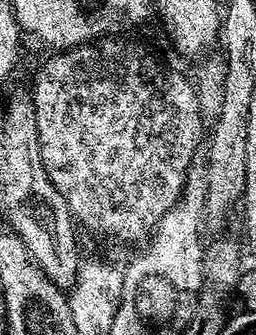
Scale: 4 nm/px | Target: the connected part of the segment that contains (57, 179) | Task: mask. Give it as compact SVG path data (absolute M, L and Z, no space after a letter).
M96 38L94 41L60 50L52 59L45 60L43 68L35 75L35 88L30 88L29 94L35 101L37 129L42 133L38 138L40 161L47 176L51 178L51 183L59 191L60 198L69 205L72 216L82 226L84 223L95 235L116 235L123 243L142 244L158 227L165 213L169 213L169 209L173 209L173 205L182 197L183 187L187 183L187 171L196 162L195 154L199 151L199 142L202 139L204 142L205 139L201 99L198 94L195 96L190 81L181 72L166 67L139 39Z

